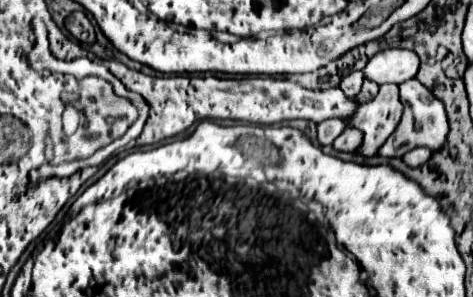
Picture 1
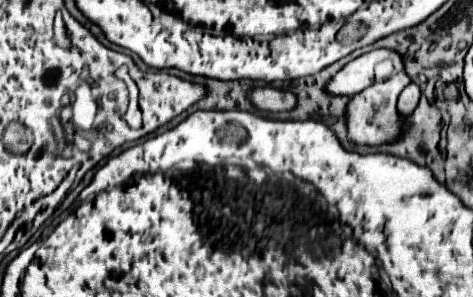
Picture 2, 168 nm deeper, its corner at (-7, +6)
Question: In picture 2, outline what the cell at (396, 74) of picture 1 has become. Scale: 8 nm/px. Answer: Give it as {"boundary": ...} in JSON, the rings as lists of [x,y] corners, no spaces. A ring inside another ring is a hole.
{"boundary":[[[381,48],[381,50],[367,52],[359,58],[355,58],[353,62],[349,62],[339,74],[333,76],[333,80],[327,84],[327,90],[331,94],[341,94],[341,96],[353,96],[353,94],[365,90],[367,86],[377,82],[375,70],[385,60],[393,62],[393,66],[395,66],[393,72],[405,72],[403,56],[395,50]]]}

